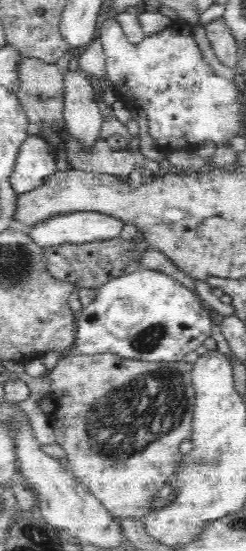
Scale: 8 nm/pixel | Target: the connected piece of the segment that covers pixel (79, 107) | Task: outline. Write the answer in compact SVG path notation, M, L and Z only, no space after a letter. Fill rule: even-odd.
M66 71L63 75L64 111L62 118L68 132L90 151L99 139L103 117L95 99L95 92L87 74L79 71Z

